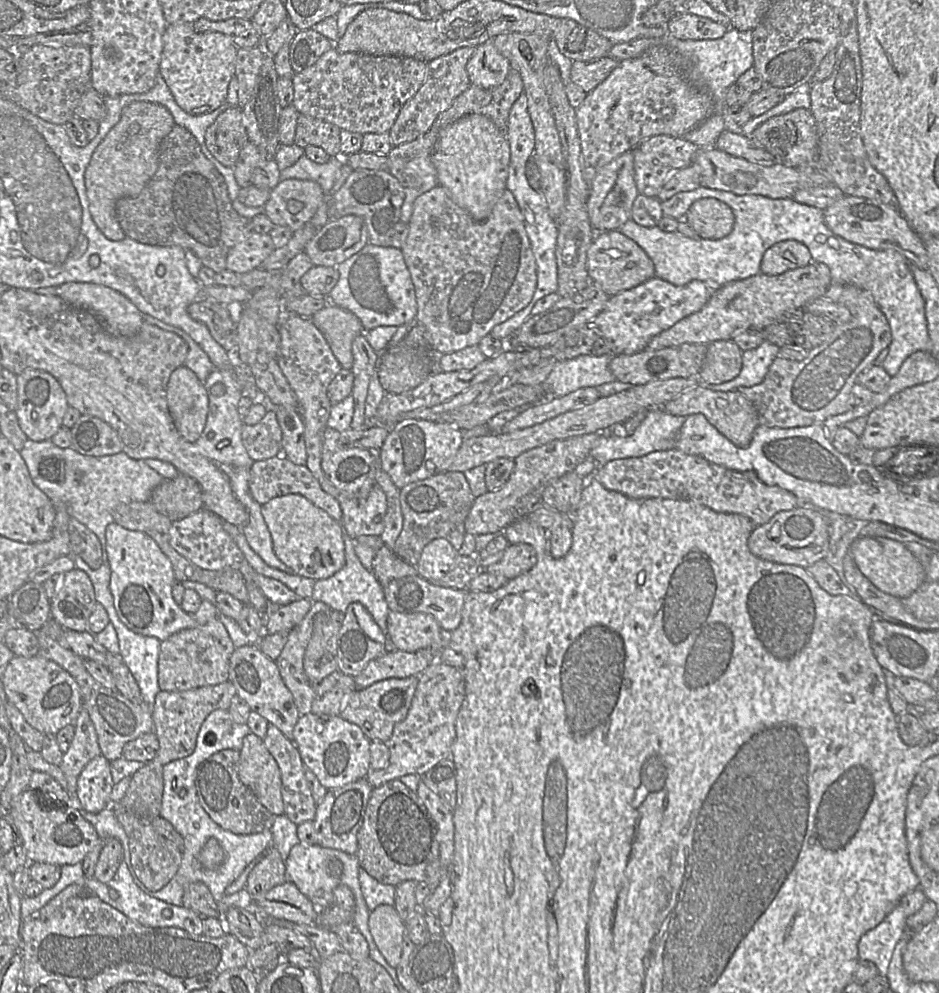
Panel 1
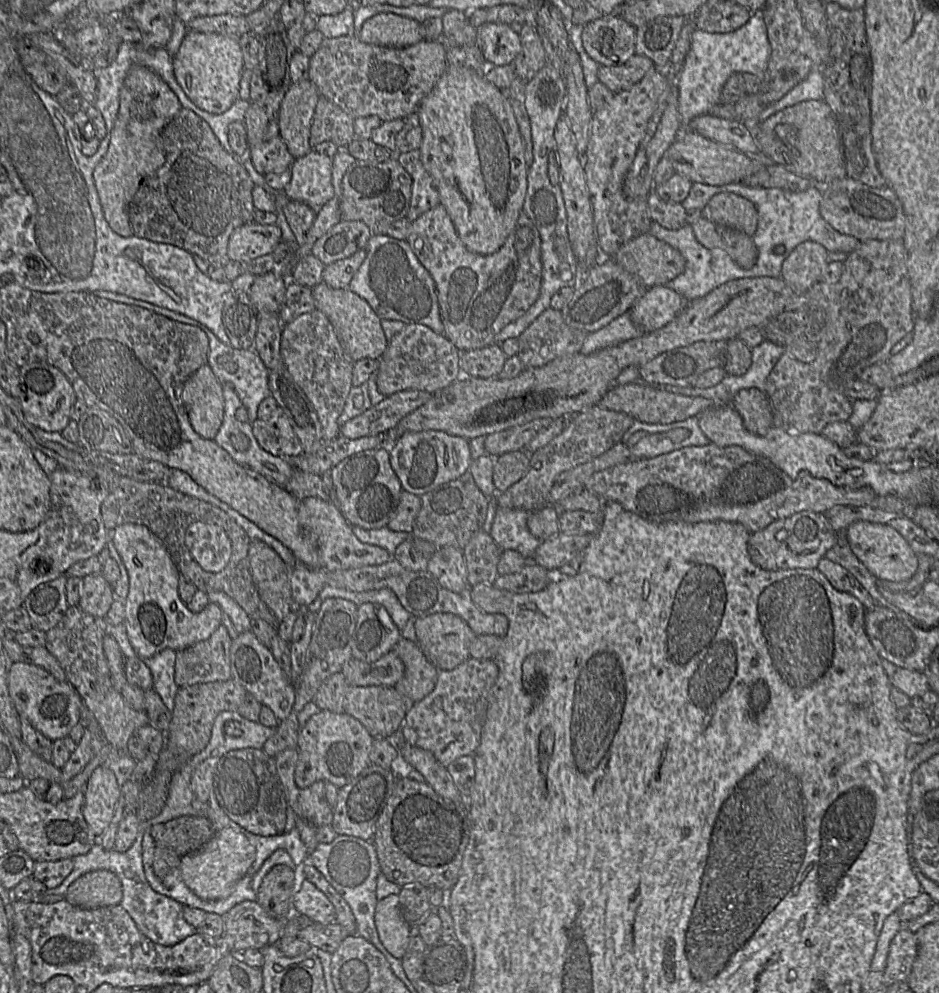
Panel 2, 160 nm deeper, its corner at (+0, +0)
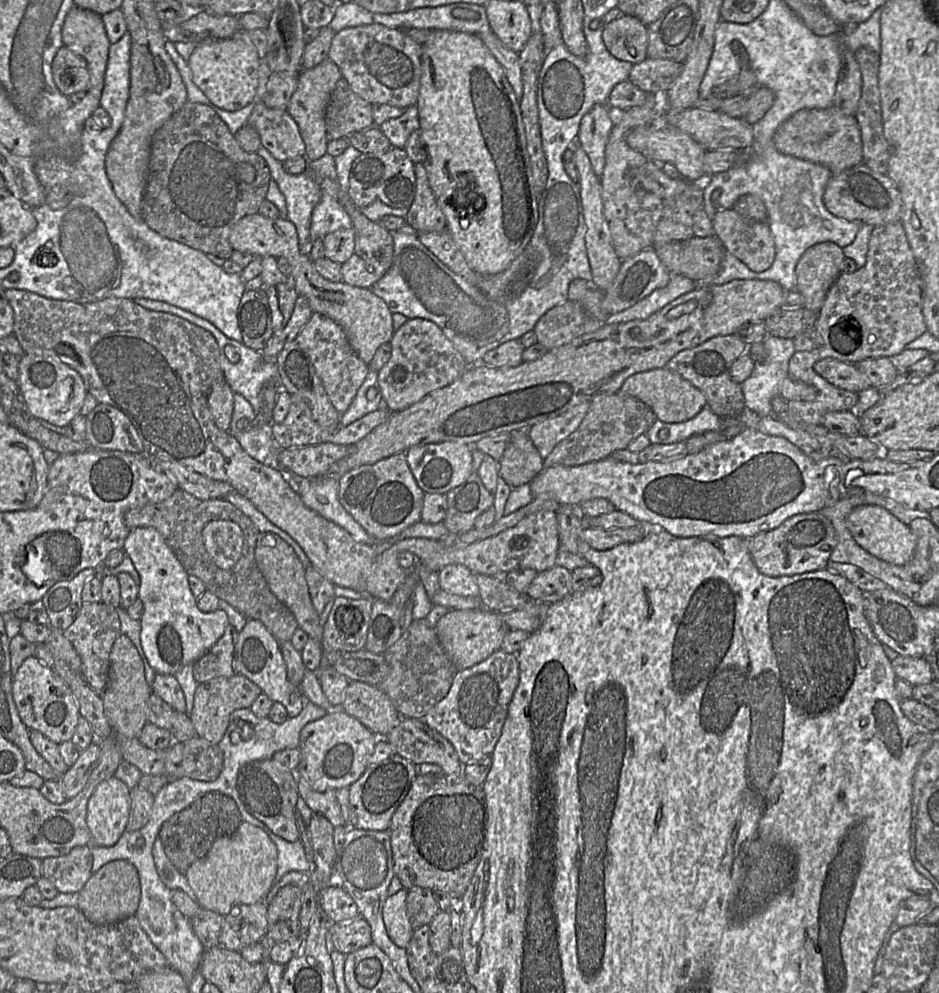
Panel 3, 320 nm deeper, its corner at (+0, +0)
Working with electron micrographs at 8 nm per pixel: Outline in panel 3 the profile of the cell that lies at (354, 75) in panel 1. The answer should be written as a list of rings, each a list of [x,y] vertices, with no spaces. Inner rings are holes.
[[[372,23],[335,33],[327,58],[338,66],[353,92],[365,101],[406,109],[417,103],[421,55],[422,45],[411,39],[406,30]]]

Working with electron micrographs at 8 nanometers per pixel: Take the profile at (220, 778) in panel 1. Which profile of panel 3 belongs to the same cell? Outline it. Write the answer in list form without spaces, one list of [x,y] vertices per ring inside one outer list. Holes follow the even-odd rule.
[[[273,759],[246,763],[238,772],[238,786],[241,792],[240,810],[246,810],[263,822],[275,835],[289,841],[299,841],[295,819],[295,803],[299,797],[297,772],[289,771]]]

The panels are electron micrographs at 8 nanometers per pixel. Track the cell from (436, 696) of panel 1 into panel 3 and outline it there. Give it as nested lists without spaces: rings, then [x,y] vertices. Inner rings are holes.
[[[495,651],[474,666],[456,672],[448,694],[422,720],[453,745],[462,765],[491,755],[501,736],[508,706],[519,684],[516,653]]]

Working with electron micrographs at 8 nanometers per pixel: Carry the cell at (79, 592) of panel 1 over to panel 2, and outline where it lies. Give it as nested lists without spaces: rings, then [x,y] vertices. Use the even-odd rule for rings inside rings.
[[[101,573],[86,575],[82,579],[77,606],[92,616],[104,618],[115,600],[113,587]]]

